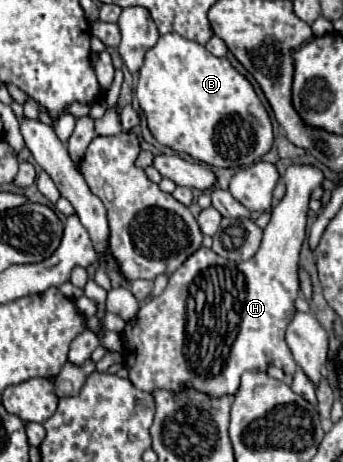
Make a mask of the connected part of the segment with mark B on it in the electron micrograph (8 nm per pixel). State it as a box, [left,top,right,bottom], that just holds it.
[136,33,272,169]

